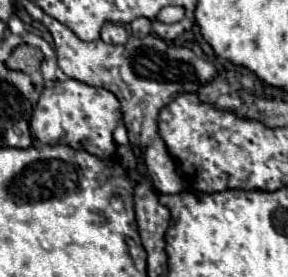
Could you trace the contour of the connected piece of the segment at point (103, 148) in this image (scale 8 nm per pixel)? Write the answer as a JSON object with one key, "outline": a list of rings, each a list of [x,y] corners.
{"outline":[[[56,80],[52,86],[42,90],[38,106],[30,120],[30,132],[36,140],[48,146],[56,144],[78,144],[78,140],[86,140],[86,150],[96,158],[108,160],[116,152],[116,144],[112,132],[122,118],[118,98],[106,88],[94,88],[78,80]]]}

